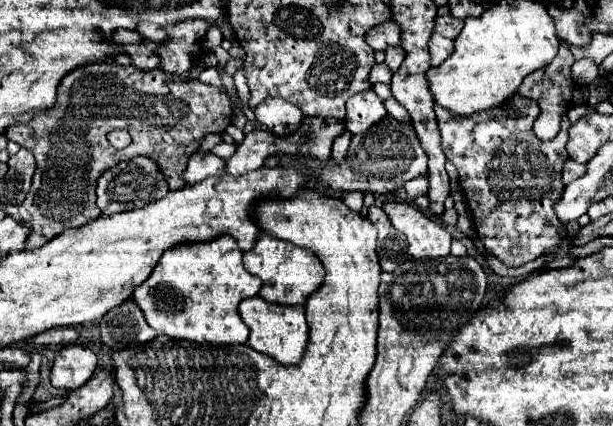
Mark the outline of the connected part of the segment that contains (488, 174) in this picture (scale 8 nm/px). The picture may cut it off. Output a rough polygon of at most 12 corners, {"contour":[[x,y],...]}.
{"contour":[[529,98],[457,116],[441,148],[505,266],[571,238],[553,210],[571,122],[543,142]]}

